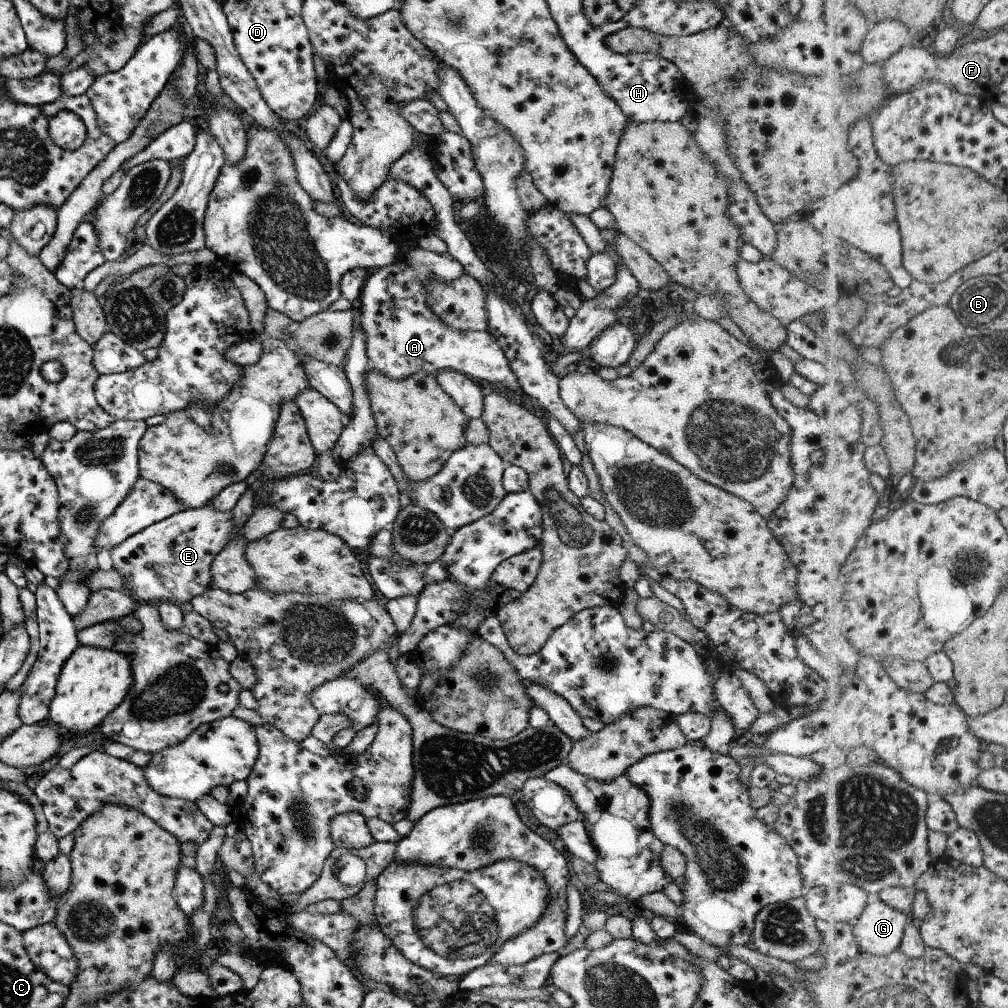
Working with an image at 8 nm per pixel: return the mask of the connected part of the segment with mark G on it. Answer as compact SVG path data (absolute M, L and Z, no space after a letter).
M877 897L871 899L865 912L855 921L853 931L861 951L890 956L902 946L910 923L907 914Z

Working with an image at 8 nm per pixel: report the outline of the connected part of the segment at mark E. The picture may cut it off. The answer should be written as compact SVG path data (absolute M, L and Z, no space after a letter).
M211 505L196 509L184 509L150 524L147 528L129 536L109 552L111 568L123 576L123 584L129 596L137 603L173 602L186 608L192 598L211 587L211 562L229 540L233 532L233 516L219 512Z

